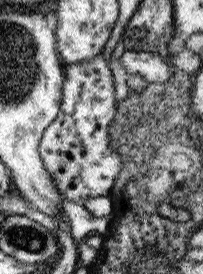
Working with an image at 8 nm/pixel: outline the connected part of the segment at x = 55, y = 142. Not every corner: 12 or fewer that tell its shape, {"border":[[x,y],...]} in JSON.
{"border":[[101,53],[63,65],[38,154],[60,198],[108,197],[123,167]]}

